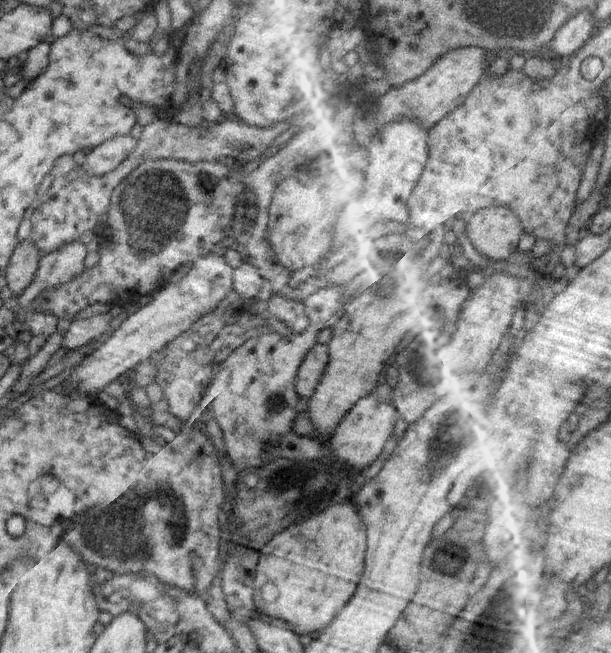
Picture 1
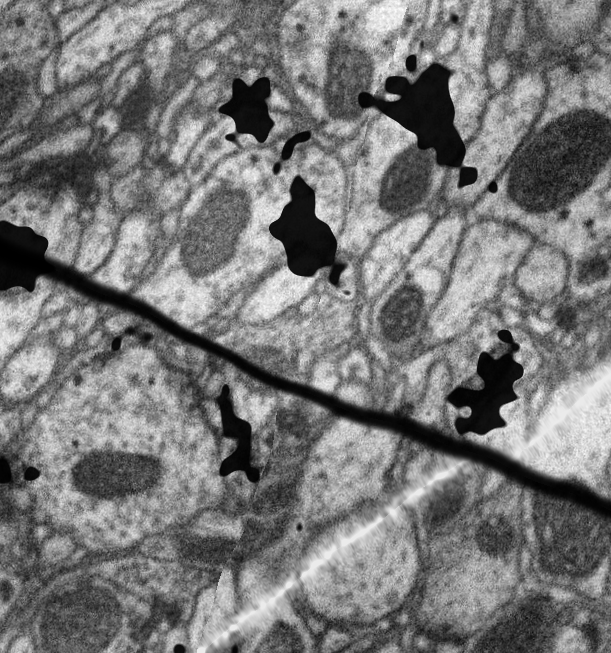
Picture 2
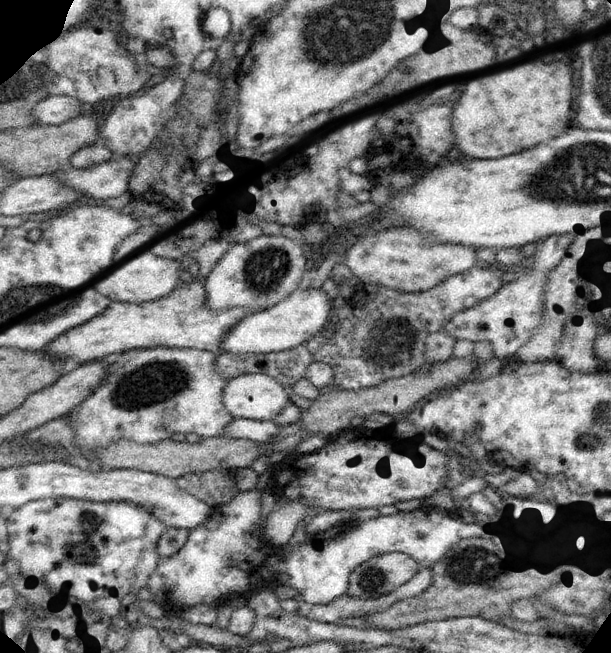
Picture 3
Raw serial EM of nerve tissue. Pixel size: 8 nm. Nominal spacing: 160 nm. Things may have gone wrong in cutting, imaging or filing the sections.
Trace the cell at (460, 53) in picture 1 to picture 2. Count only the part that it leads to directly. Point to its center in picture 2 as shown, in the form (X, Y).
(508, 118)

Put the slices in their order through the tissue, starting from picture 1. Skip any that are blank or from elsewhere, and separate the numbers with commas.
1, 2, 3

